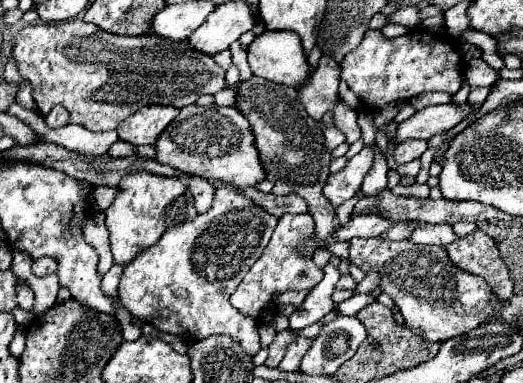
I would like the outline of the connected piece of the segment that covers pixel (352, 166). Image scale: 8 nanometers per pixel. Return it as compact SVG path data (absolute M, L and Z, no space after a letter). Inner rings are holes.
M377 143L365 145L353 159L347 161L343 171L329 177L323 193L331 201L333 207L339 207L343 201L351 199L361 189L363 177L369 173L373 165L375 151L377 151Z

